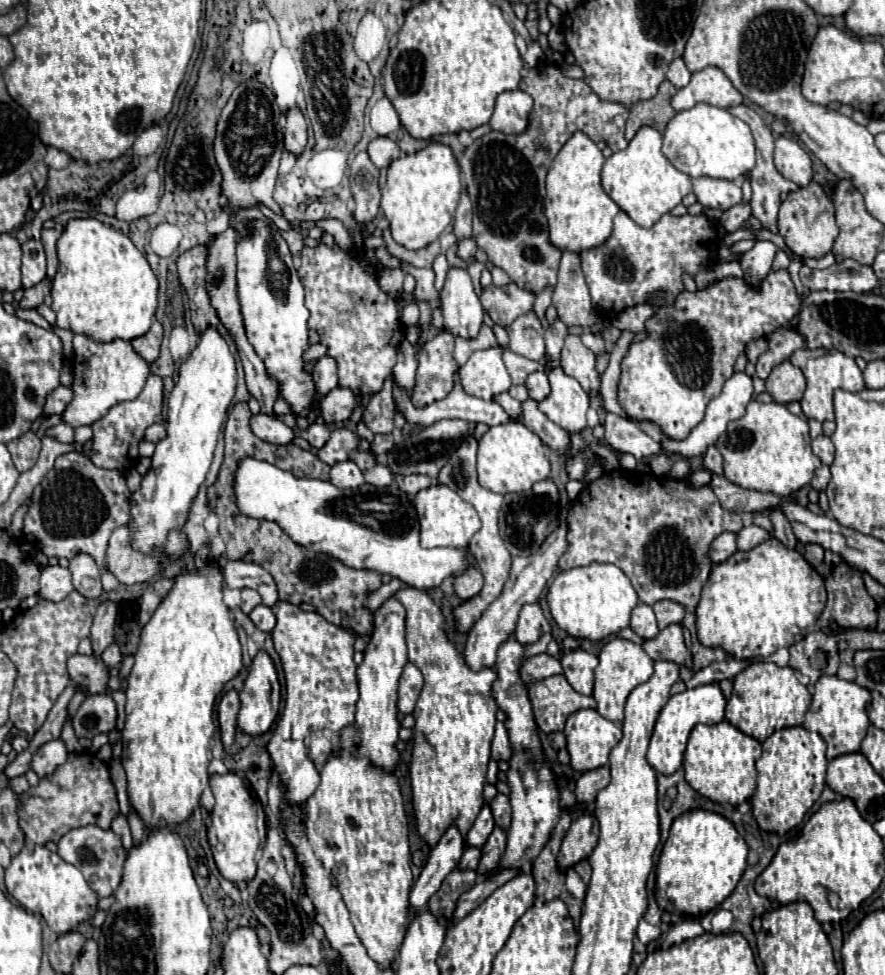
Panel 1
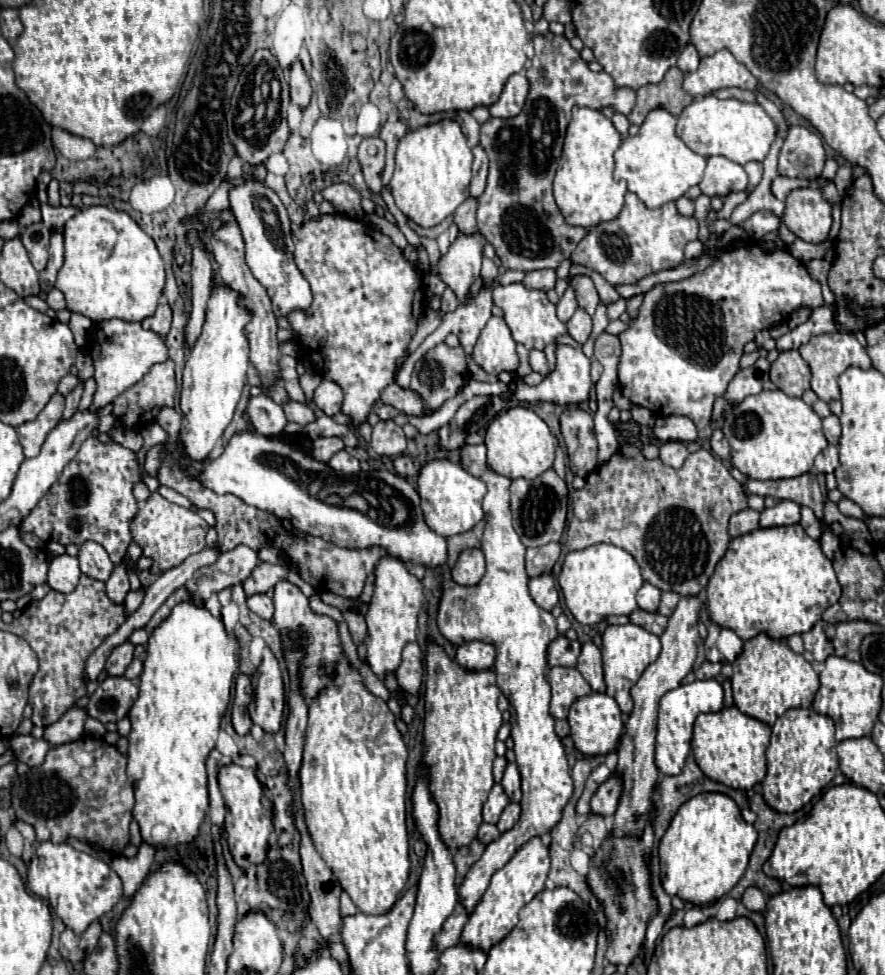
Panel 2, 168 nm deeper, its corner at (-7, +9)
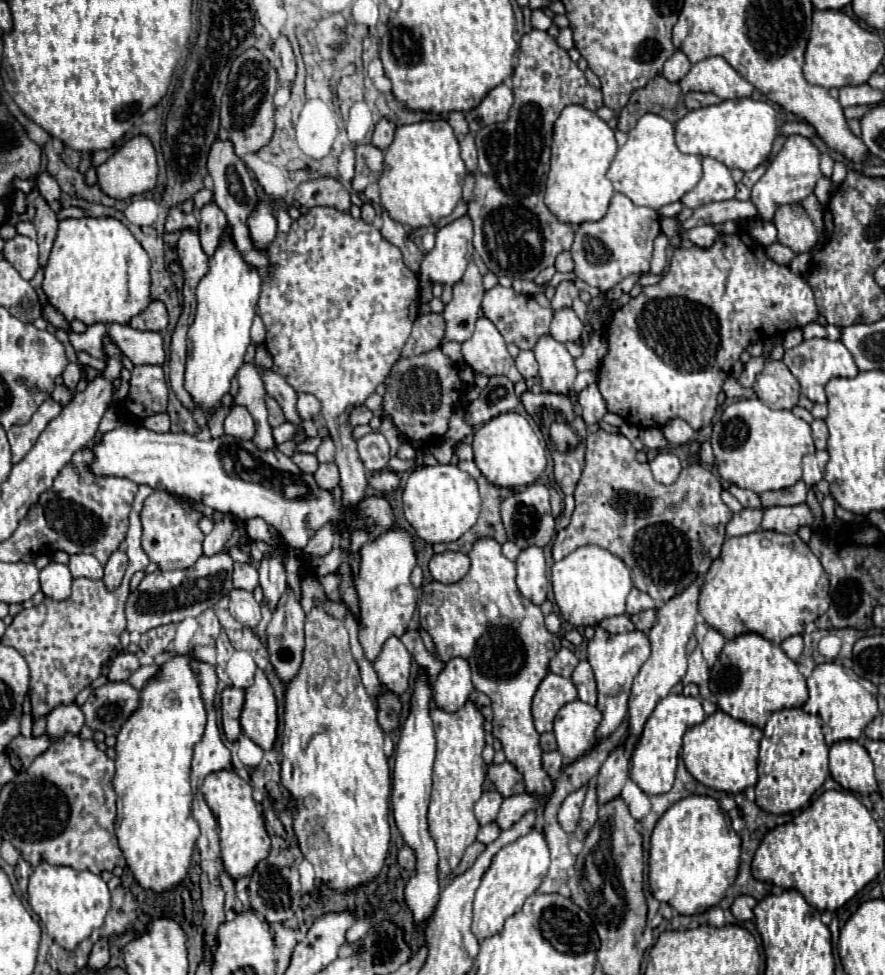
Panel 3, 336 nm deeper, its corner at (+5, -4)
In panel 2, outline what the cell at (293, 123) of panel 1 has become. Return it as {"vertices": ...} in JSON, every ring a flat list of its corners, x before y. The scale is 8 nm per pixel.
{"vertices":[[294,62,290,66,290,98,298,104,298,106,308,106,312,96,312,88,310,88,310,78,304,72,302,62]]}

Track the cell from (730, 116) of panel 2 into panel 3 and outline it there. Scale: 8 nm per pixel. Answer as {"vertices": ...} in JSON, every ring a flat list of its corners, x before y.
{"vertices":[[728,99,720,105,702,107,696,111,688,111,676,123,676,147,682,153,712,157,724,163,728,169,752,171,756,169,766,155,772,151,772,143,776,139,776,113,766,101,752,99]]}

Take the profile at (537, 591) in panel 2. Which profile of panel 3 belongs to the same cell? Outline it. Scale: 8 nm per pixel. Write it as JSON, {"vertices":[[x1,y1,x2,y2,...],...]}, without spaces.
{"vertices":[[526,549,520,553,518,561,518,577,516,585,520,593,534,605,542,605,546,601,546,591,550,582,547,576,545,555,542,549]]}

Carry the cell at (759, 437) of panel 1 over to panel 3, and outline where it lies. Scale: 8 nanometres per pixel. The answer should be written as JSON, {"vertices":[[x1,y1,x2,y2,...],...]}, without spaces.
{"vertices":[[740,399,722,409,724,425,718,439,712,441,720,477,758,495,764,491,786,489,802,479,802,457,814,453,810,425,792,411,776,411,760,399]]}

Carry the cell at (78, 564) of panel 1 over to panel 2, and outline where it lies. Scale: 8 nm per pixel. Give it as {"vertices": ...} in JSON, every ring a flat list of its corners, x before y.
{"vertices":[[92,540,80,546,78,560,80,560,80,570,84,574,88,574,90,578,102,580,102,582,106,582,114,570,114,564,110,562,108,552,98,542,92,542]]}

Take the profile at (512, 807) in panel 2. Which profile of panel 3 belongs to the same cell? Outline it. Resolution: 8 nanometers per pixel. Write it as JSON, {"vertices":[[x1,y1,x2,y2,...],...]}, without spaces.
{"vertices":[[520,793,518,797,508,797,508,799,504,799,504,803,500,807,500,813,496,817,496,825,500,829,510,829,526,811,536,809,538,805,540,805,540,801,528,793]]}

